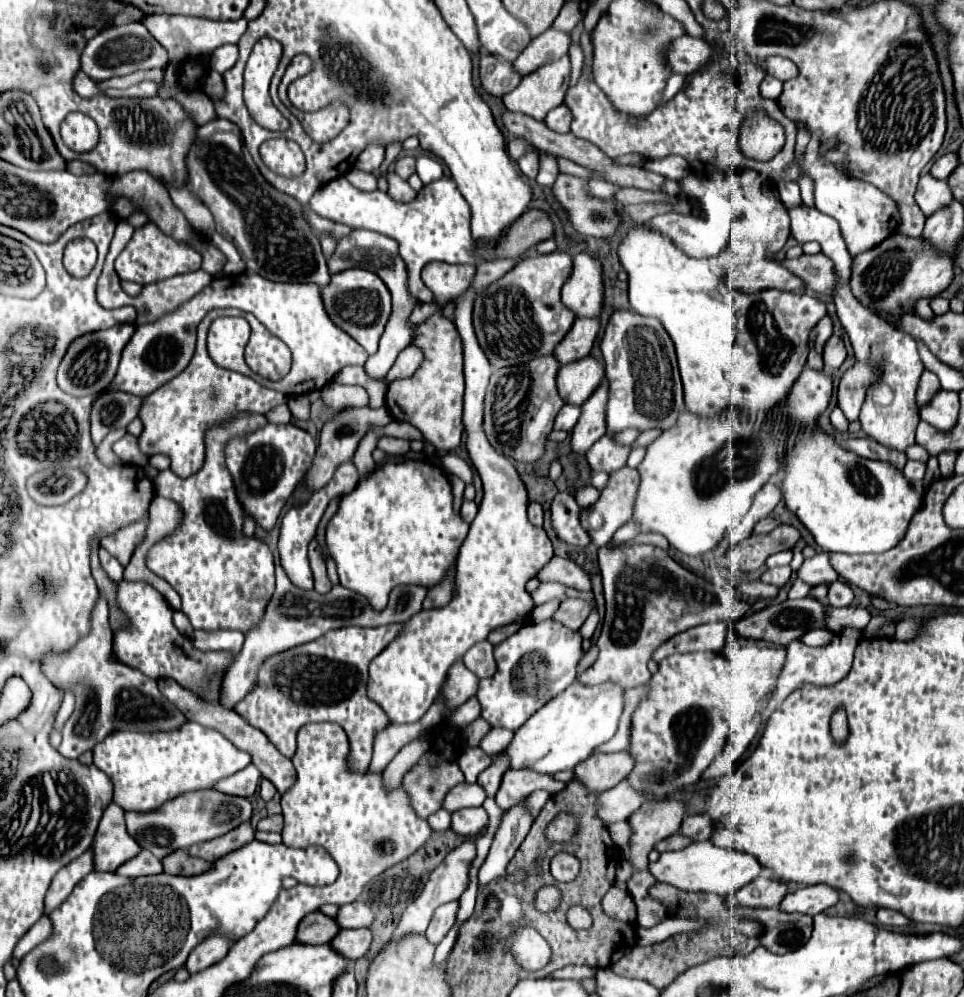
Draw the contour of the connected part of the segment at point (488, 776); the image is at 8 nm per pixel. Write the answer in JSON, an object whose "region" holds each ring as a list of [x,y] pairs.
{"region":[[[499,755],[499,757],[493,761],[491,767],[487,767],[485,771],[479,773],[477,783],[485,789],[487,797],[495,797],[495,793],[497,793],[497,789],[499,789],[499,785],[501,785],[503,773],[507,771],[507,763],[509,763],[509,761],[507,761],[503,755]]]}

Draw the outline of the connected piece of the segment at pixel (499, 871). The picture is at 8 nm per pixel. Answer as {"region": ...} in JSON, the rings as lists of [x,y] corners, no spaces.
{"region":[[[521,799],[515,807],[511,807],[509,811],[503,813],[501,823],[495,831],[487,861],[483,863],[483,867],[479,871],[479,885],[485,885],[497,877],[507,875],[505,867],[511,861],[511,857],[515,855],[519,843],[527,837],[531,823],[533,823],[533,817],[529,815],[529,809],[525,803],[527,803],[527,799]]]}

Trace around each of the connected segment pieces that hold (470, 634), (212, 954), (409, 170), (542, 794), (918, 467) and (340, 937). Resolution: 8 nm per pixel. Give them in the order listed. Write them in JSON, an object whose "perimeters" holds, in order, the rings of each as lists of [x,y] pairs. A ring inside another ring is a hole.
{"perimeters":[[[[469,289],[455,299],[455,325],[465,345],[465,413],[463,423],[467,431],[467,451],[475,469],[483,481],[483,501],[479,513],[471,523],[469,535],[459,549],[457,559],[457,597],[441,609],[421,611],[405,623],[403,633],[389,643],[369,665],[367,695],[391,717],[391,723],[415,723],[433,705],[449,667],[465,655],[477,641],[501,627],[513,623],[519,615],[533,611],[531,595],[525,591],[525,583],[535,577],[543,565],[553,557],[551,539],[545,529],[535,527],[527,519],[527,491],[519,479],[513,463],[497,453],[485,439],[481,427],[481,403],[493,369],[485,359],[481,347],[477,347],[475,331],[471,325],[475,293]]],[[[209,937],[201,945],[197,945],[195,951],[189,955],[189,959],[185,963],[185,969],[191,975],[199,973],[199,971],[219,963],[227,955],[229,947],[231,947],[229,939],[225,939],[225,937]]],[[[407,155],[407,157],[401,157],[395,161],[395,173],[401,177],[401,179],[407,179],[409,175],[415,173],[415,157],[413,155]]],[[[535,791],[535,793],[531,793],[531,797],[529,797],[529,807],[531,807],[533,817],[541,811],[541,807],[545,805],[547,799],[549,799],[549,793],[547,793],[547,791]]],[[[907,461],[907,465],[905,465],[905,477],[909,479],[909,481],[917,481],[917,479],[921,479],[923,475],[925,475],[925,469],[927,469],[927,465],[923,463],[923,461]]],[[[341,929],[331,941],[331,947],[351,961],[363,957],[369,945],[371,945],[371,931],[367,929]]]]}

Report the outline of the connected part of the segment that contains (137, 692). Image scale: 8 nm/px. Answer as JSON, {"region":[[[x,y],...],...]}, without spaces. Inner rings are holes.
{"region":[[[97,603],[91,615],[91,633],[69,653],[47,655],[43,659],[43,671],[55,687],[65,689],[69,685],[77,695],[75,711],[63,727],[63,743],[59,747],[59,753],[69,759],[77,759],[81,753],[91,751],[113,731],[173,731],[189,721],[181,709],[175,709],[169,699],[163,699],[155,679],[109,659],[113,633],[109,629],[107,613],[107,603]]]}

